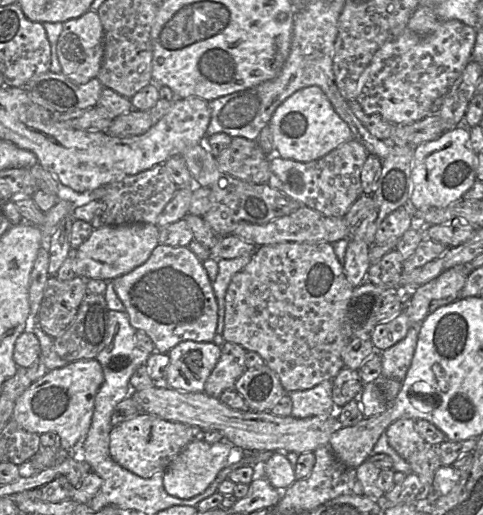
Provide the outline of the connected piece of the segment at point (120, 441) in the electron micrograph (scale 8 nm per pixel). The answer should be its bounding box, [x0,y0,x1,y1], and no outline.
[109,412,191,478]

